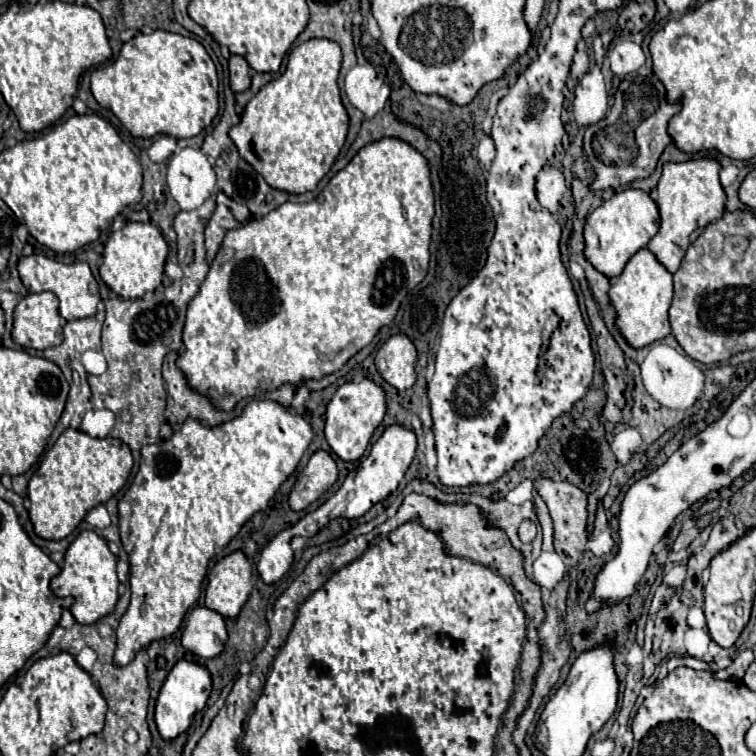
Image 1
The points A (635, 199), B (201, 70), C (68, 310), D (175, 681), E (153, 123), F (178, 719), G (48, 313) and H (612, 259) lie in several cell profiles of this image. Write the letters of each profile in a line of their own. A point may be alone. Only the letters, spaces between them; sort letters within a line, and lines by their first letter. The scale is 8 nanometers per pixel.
A H
B E
C
D F
G

